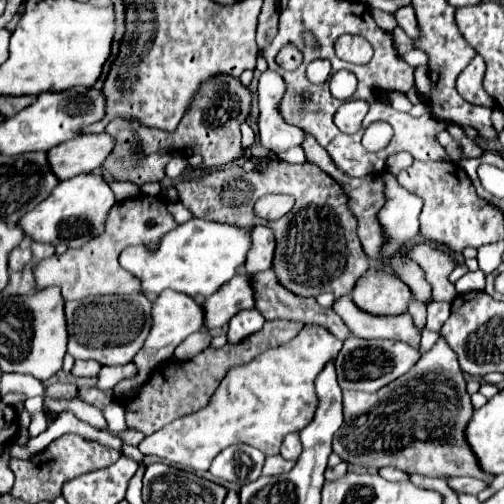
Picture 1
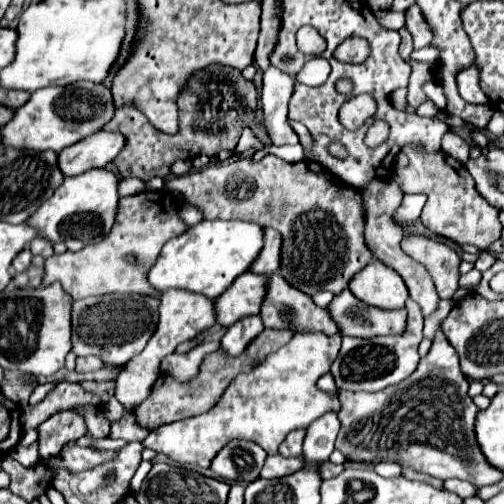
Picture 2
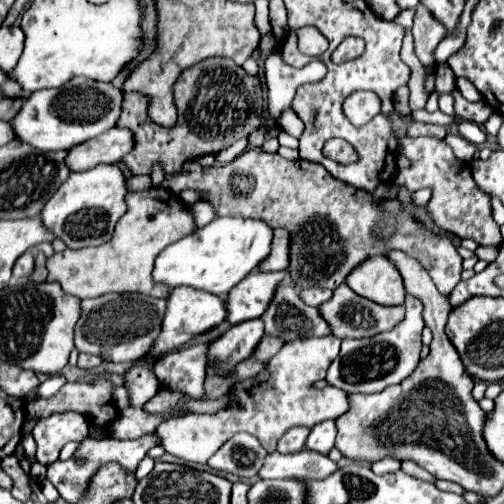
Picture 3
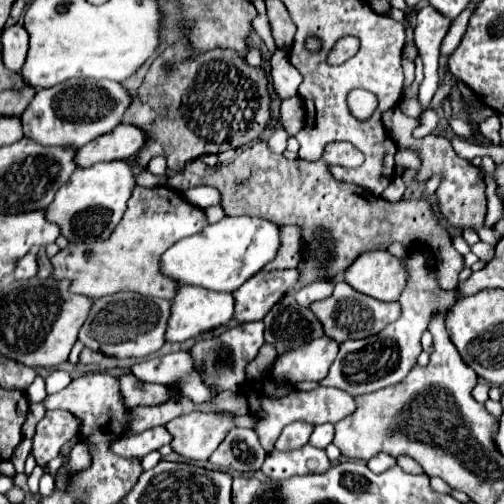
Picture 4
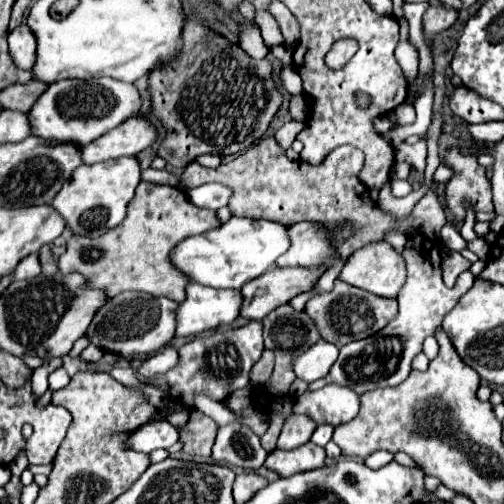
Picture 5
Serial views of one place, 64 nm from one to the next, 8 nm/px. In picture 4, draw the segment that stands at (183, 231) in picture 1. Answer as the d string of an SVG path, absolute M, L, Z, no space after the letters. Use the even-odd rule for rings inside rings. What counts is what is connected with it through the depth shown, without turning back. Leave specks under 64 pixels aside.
M224 216L220 222L170 246L160 258L160 272L178 284L194 284L216 292L234 292L276 256L278 246L280 240L276 224L264 218Z

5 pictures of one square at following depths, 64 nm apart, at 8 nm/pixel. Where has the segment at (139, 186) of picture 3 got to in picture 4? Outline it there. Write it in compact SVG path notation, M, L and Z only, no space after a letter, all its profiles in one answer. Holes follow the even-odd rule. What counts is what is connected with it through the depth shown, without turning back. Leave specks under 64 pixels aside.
M142 170L138 176L136 176L136 186L144 186L144 188L154 188L158 184L164 184L166 178L158 178L154 174L150 174L148 170Z

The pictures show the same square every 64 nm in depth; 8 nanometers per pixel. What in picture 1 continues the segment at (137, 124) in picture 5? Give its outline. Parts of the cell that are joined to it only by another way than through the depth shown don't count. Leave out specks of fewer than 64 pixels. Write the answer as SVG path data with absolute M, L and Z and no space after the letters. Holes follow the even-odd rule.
M106 132L78 136L76 140L68 140L56 148L50 148L48 164L52 164L52 172L56 172L58 180L74 178L100 168L112 146L114 140Z

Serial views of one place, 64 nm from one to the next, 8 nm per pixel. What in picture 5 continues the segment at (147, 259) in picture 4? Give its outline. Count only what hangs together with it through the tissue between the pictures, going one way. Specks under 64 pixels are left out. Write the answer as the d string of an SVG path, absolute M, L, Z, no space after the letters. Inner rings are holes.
M140 182L134 198L128 204L126 218L100 238L72 236L66 244L66 252L58 256L58 270L64 276L72 272L82 274L88 288L100 288L106 296L116 296L124 290L138 290L182 302L184 286L190 280L172 268L168 254L180 240L208 232L216 226L220 226L216 214L208 208L194 206L182 190Z

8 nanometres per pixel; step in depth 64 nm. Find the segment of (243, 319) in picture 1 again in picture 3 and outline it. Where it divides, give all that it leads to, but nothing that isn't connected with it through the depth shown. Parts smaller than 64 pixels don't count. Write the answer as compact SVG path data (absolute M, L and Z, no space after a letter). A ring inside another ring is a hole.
M260 318L240 322L210 344L208 362L216 364L220 372L230 372L238 362L246 360L254 352L262 336L264 324Z

